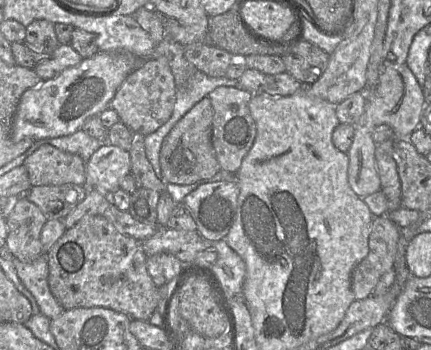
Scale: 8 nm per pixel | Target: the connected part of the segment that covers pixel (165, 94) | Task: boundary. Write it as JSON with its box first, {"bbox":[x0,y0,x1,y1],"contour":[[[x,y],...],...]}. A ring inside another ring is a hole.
{"bbox":[109,56,175,136],"contour":[[[160,56],[158,59],[146,59],[128,74],[109,103],[109,108],[117,112],[120,121],[133,133],[146,136],[169,120],[175,102],[174,77],[167,58]]]}

